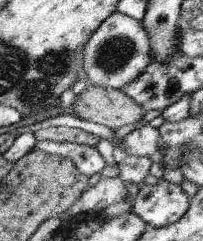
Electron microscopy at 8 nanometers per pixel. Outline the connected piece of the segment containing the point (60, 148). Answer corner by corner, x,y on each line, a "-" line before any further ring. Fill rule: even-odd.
37,141
35,149
58,155
65,159
71,159
79,168
81,173
91,177
95,173
101,172
106,166
105,160
97,151
96,147
89,145
79,145
79,143
71,142
54,142
54,141

